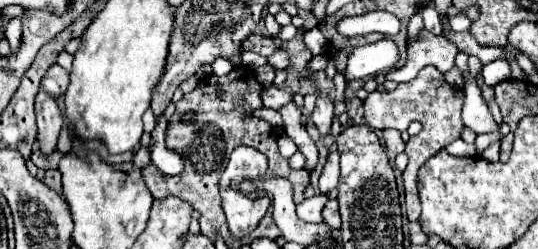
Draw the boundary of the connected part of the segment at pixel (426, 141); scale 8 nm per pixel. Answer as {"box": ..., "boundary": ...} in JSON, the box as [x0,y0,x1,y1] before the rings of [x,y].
{"box":[364,65,464,221],"boundary":[[[428,65],[422,69],[416,79],[408,83],[400,83],[394,91],[388,93],[370,93],[364,101],[364,119],[372,129],[386,129],[386,127],[396,127],[404,131],[412,121],[422,123],[422,131],[416,137],[410,137],[406,143],[406,155],[408,155],[408,167],[402,173],[402,181],[405,189],[405,208],[408,211],[408,221],[418,221],[420,217],[420,199],[416,191],[416,173],[418,169],[440,149],[444,149],[448,143],[460,137],[460,131],[464,127],[460,119],[460,109],[462,109],[464,93],[460,89],[454,89],[452,85],[446,83],[444,75]]]}

